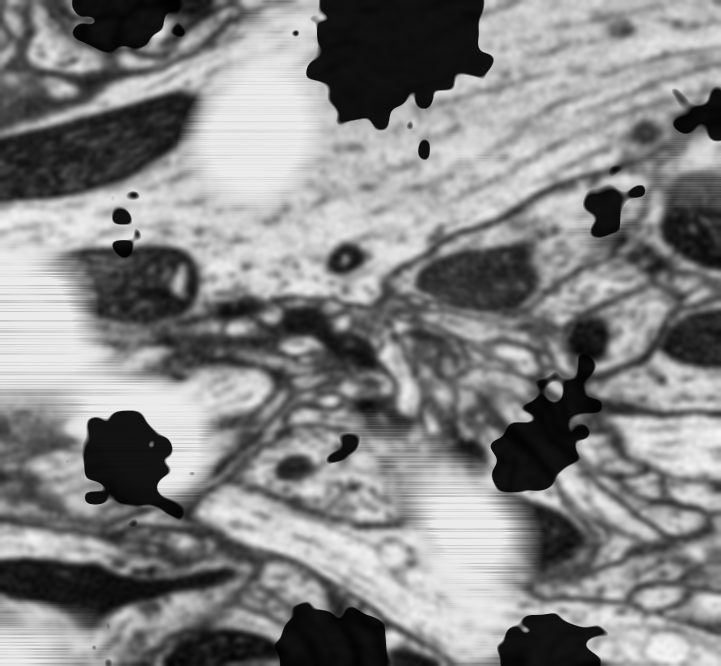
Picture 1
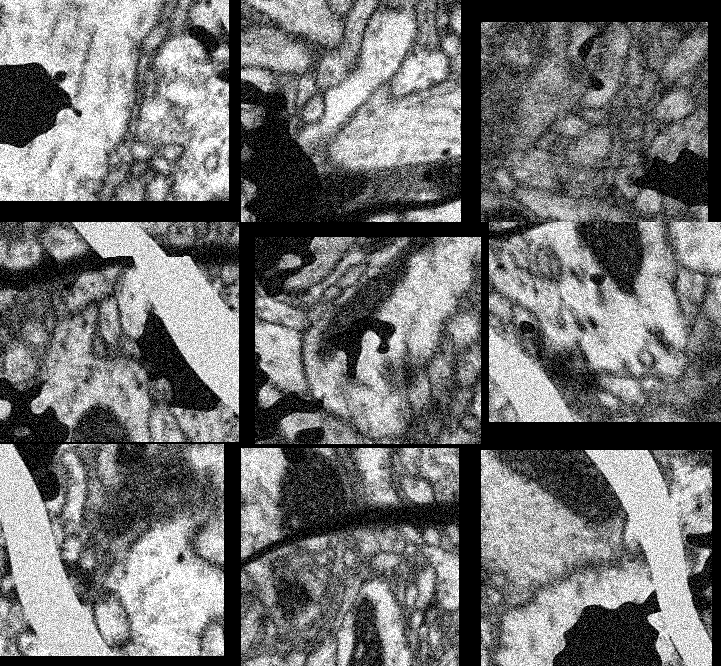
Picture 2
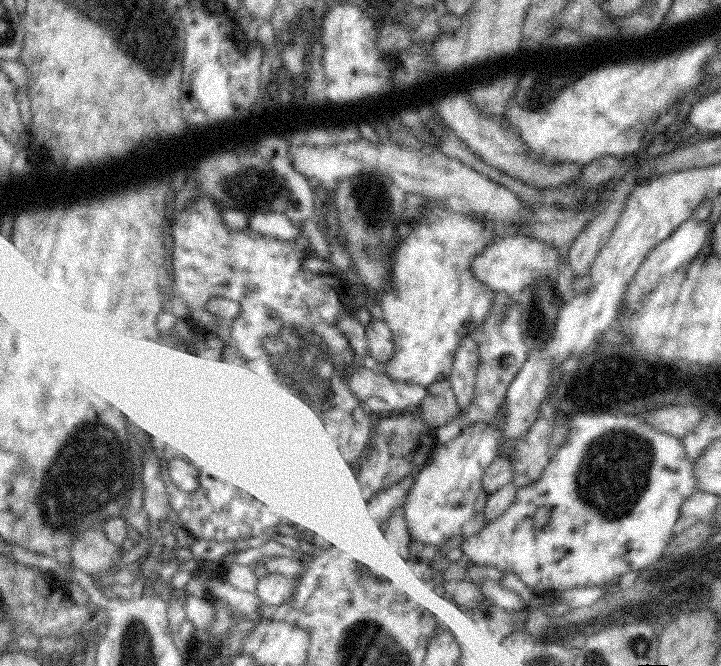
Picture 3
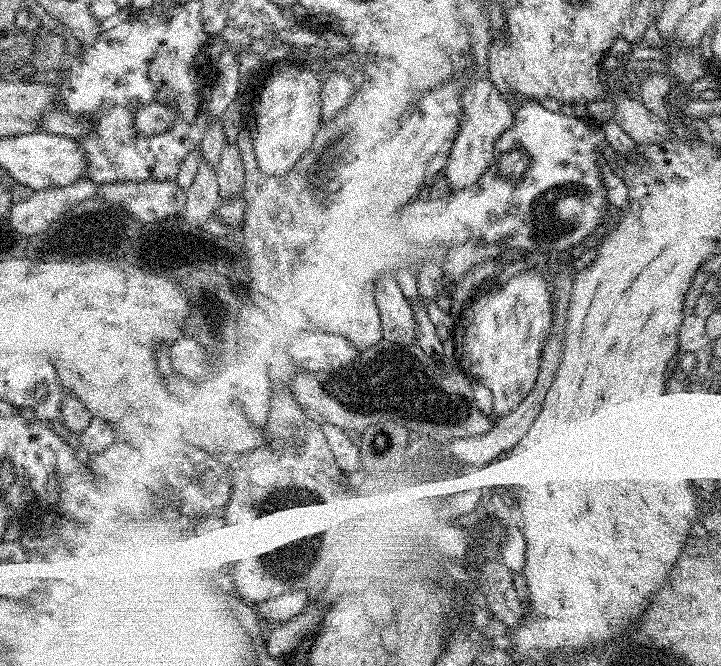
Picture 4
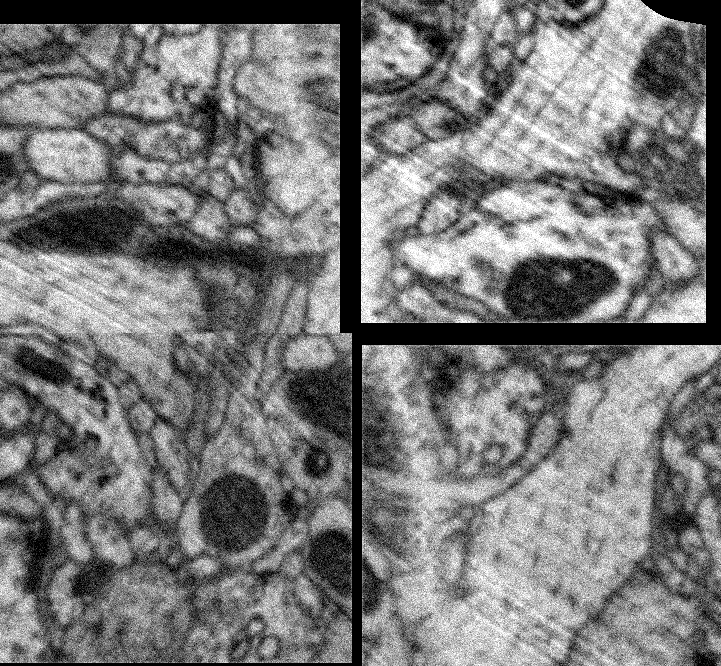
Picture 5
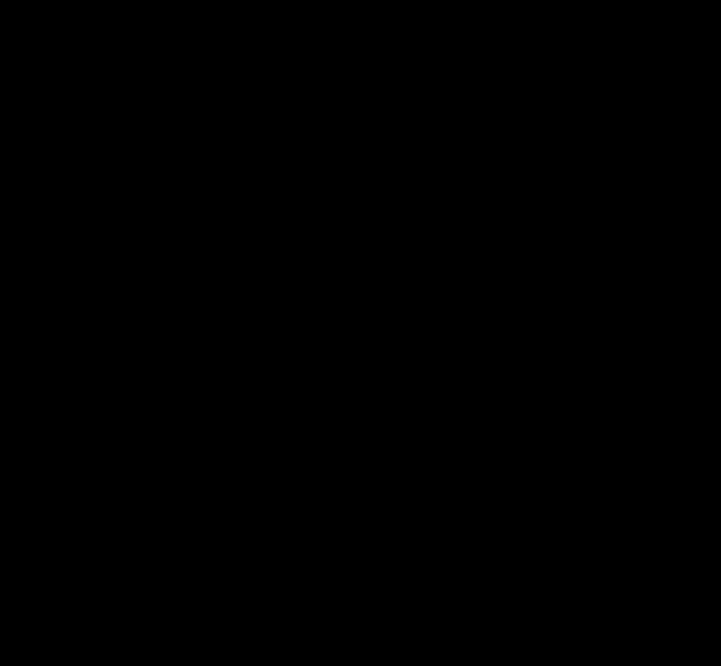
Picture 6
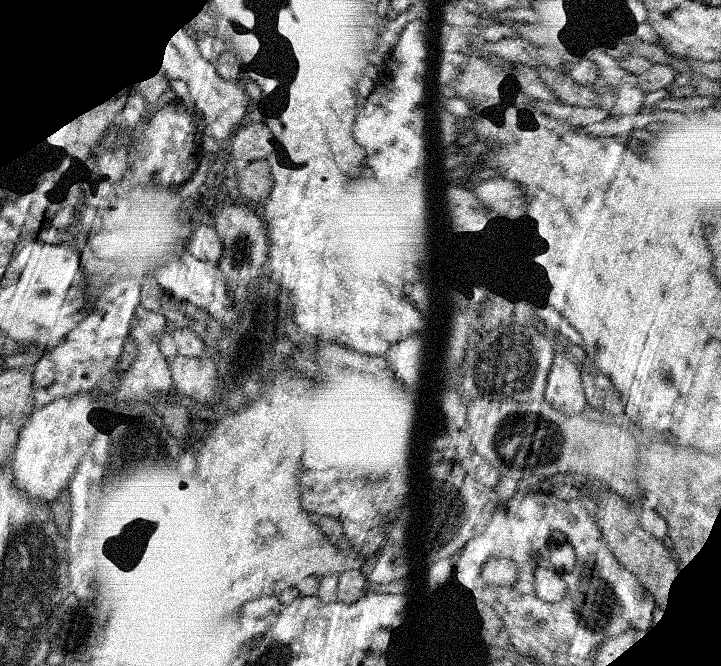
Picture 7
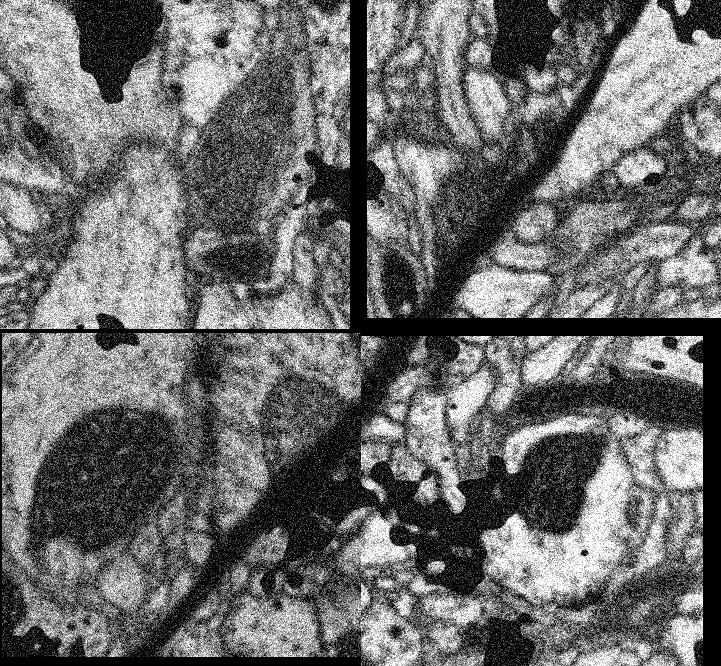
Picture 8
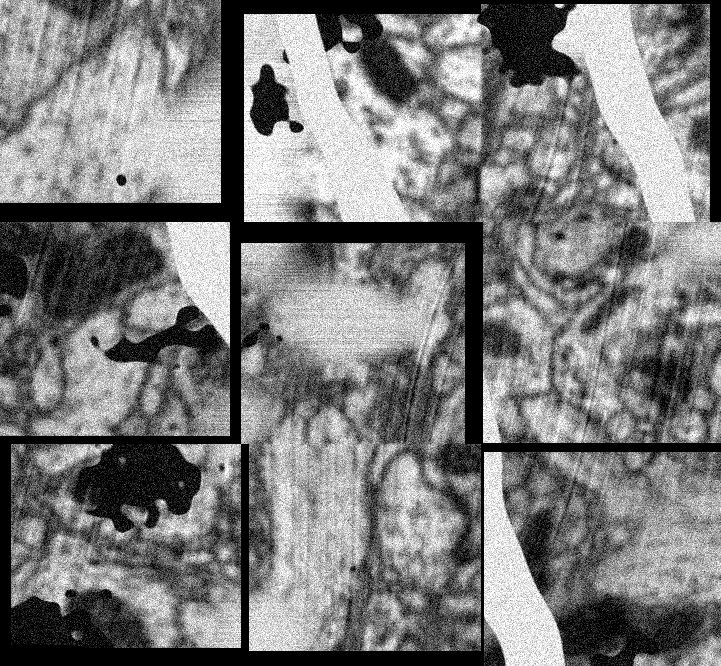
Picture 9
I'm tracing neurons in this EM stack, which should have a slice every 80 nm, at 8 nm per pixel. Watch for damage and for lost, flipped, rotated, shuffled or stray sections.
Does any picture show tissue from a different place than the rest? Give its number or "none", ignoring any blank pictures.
1

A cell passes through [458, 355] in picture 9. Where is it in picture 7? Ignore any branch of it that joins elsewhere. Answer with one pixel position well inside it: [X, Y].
[252, 179]

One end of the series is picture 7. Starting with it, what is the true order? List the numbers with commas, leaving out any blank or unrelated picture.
7, 5, 4, 9, 2, 3, 8

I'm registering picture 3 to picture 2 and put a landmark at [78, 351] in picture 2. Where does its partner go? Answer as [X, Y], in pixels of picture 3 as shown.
[339, 569]

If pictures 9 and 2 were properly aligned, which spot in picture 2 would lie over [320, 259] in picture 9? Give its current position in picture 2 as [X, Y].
[340, 488]

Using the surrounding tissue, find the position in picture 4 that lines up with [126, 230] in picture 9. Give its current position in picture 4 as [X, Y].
[360, 416]

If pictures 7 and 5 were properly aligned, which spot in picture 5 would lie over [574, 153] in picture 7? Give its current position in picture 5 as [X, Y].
[622, 445]

